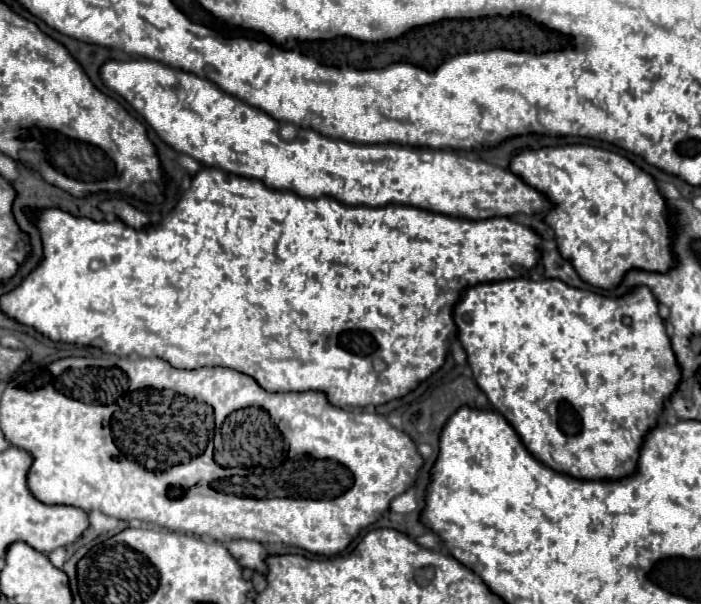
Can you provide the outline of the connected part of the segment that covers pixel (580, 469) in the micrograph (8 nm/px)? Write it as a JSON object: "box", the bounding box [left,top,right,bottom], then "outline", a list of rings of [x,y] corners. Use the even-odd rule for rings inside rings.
{"box":[455,279,681,481],"outline":[[[509,279],[509,281],[497,281],[497,283],[485,283],[475,285],[471,289],[465,289],[461,295],[461,301],[455,305],[455,323],[459,327],[459,341],[463,349],[467,351],[469,367],[479,383],[479,387],[489,397],[495,411],[499,411],[517,431],[525,447],[547,467],[577,477],[577,479],[593,479],[593,481],[619,481],[637,471],[639,451],[641,445],[649,433],[649,429],[659,425],[659,419],[665,411],[665,403],[671,399],[671,395],[677,391],[681,383],[681,367],[675,359],[671,339],[665,329],[665,321],[659,317],[657,299],[649,291],[649,287],[637,287],[631,295],[609,299],[599,293],[583,291],[565,285],[559,279],[545,279],[545,281],[531,281],[531,279]]]}

